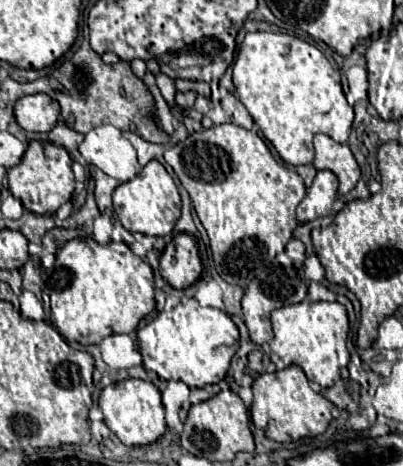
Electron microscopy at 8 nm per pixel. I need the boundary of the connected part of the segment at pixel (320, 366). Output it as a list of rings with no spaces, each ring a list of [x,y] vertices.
[[[339,302],[289,304],[271,312],[271,324],[275,338],[269,344],[269,358],[277,366],[277,370],[297,364],[303,368],[307,378],[321,388],[329,388],[341,378],[341,369],[347,367],[350,361],[346,346],[349,320],[343,304]]]

